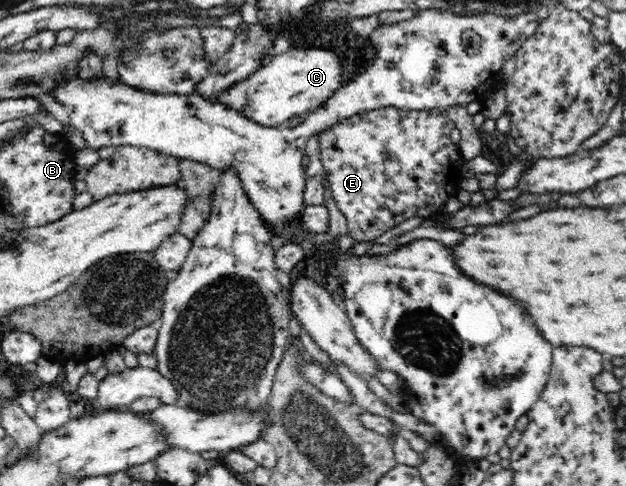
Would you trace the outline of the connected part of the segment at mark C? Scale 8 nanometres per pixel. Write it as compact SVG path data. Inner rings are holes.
M291 47L287 52L281 53L268 59L258 71L253 72L250 77L239 81L233 85L233 88L227 89L219 95L219 102L239 111L248 119L259 123L260 125L276 127L285 126L285 123L298 117L301 114L308 114L332 97L337 89L346 85L342 79L342 61L338 55L329 49L310 49L310 47Z

